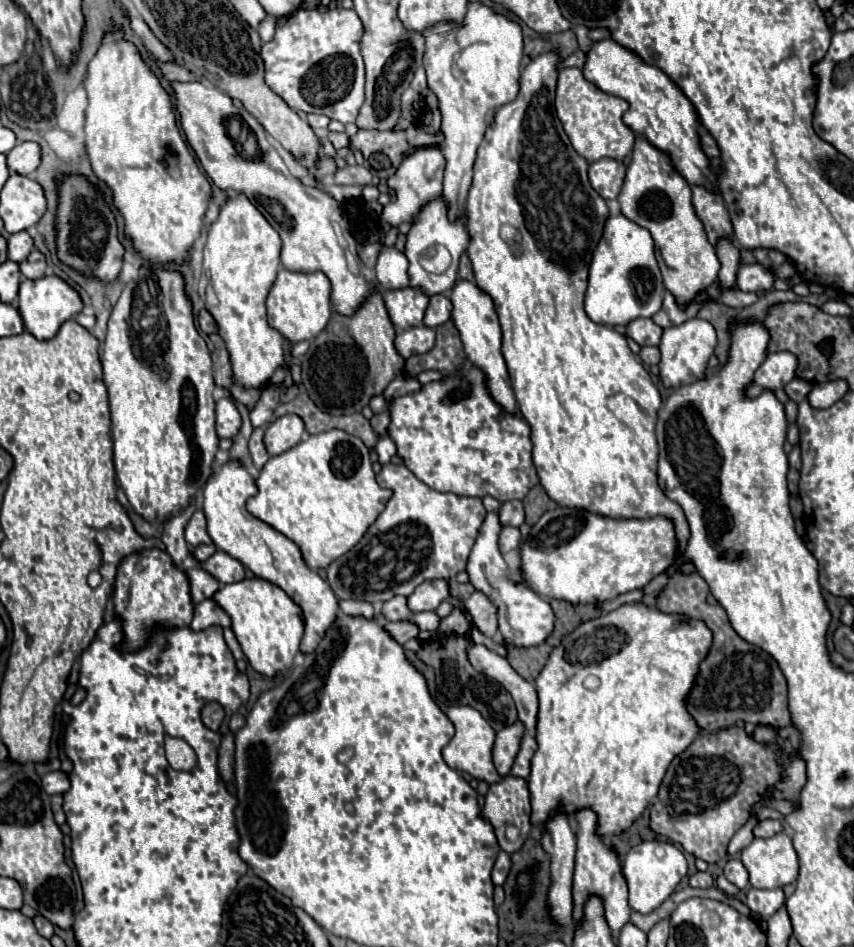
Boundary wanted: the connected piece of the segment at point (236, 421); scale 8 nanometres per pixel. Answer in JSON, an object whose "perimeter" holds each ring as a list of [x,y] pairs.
{"perimeter":[[[230,398],[216,402],[216,432],[220,438],[232,438],[240,428],[240,412]]]}

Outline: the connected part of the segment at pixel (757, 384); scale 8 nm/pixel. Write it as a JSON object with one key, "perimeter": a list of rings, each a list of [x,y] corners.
{"perimeter":[[[774,352],[754,374],[754,384],[748,388],[748,396],[758,396],[762,390],[778,390],[796,378],[798,358],[792,352]]]}

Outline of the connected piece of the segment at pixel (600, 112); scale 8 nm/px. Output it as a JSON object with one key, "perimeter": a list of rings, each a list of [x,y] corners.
{"perimeter":[[[560,68],[556,110],[574,150],[588,162],[596,162],[602,158],[624,160],[632,152],[636,136],[622,122],[622,114],[628,110],[628,102],[596,88],[584,78],[580,68]]]}

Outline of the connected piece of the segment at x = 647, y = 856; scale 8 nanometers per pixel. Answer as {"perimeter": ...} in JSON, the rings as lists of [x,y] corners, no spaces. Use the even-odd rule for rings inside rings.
{"perimeter":[[[654,838],[644,844],[632,846],[622,864],[622,874],[628,882],[628,892],[630,892],[630,896],[628,896],[630,908],[636,912],[642,912],[642,914],[658,908],[676,890],[680,880],[686,876],[686,870],[688,870],[686,858],[684,858],[682,850],[678,850],[674,844]]]}

